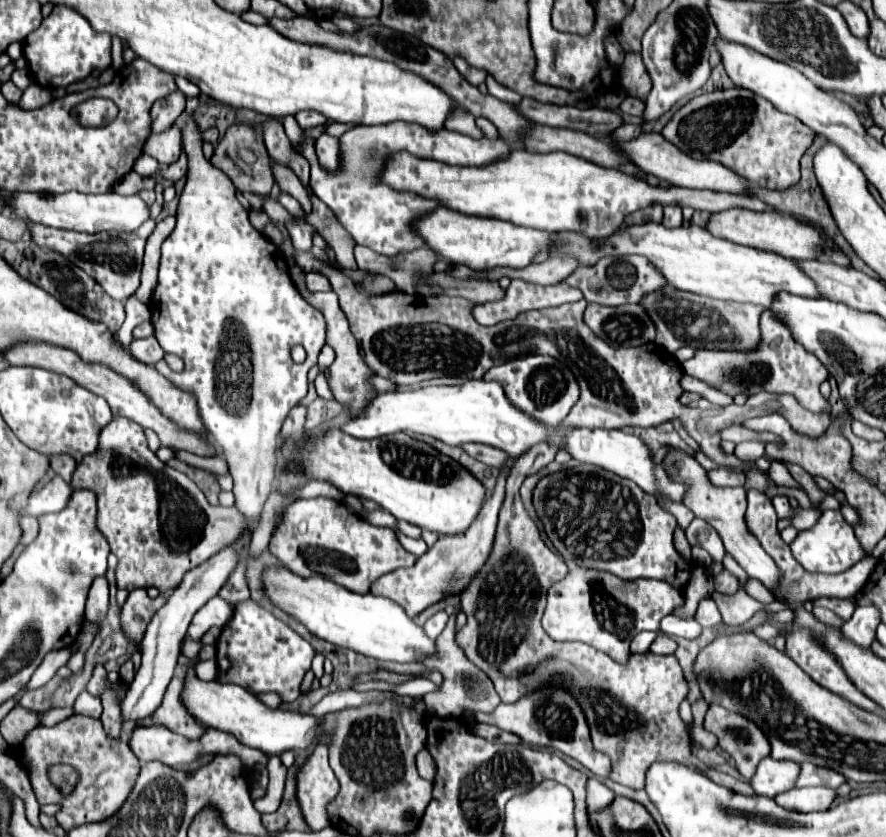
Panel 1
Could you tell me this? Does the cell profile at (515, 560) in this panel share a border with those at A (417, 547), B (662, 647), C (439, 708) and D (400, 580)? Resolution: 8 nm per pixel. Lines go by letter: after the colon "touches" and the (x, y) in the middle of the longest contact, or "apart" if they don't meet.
A: apart
B: touches (660, 654)
C: touches (478, 667)
D: touches (494, 537)

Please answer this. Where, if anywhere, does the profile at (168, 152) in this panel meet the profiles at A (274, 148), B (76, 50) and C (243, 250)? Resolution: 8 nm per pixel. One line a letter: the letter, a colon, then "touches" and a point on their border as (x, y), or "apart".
A: apart
B: apart
C: touches (181, 138)

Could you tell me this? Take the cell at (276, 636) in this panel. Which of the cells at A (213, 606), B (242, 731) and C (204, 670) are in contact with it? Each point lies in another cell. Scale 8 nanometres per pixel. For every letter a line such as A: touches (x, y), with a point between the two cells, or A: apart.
A: touches (229, 619)
B: touches (236, 684)
C: touches (217, 668)

